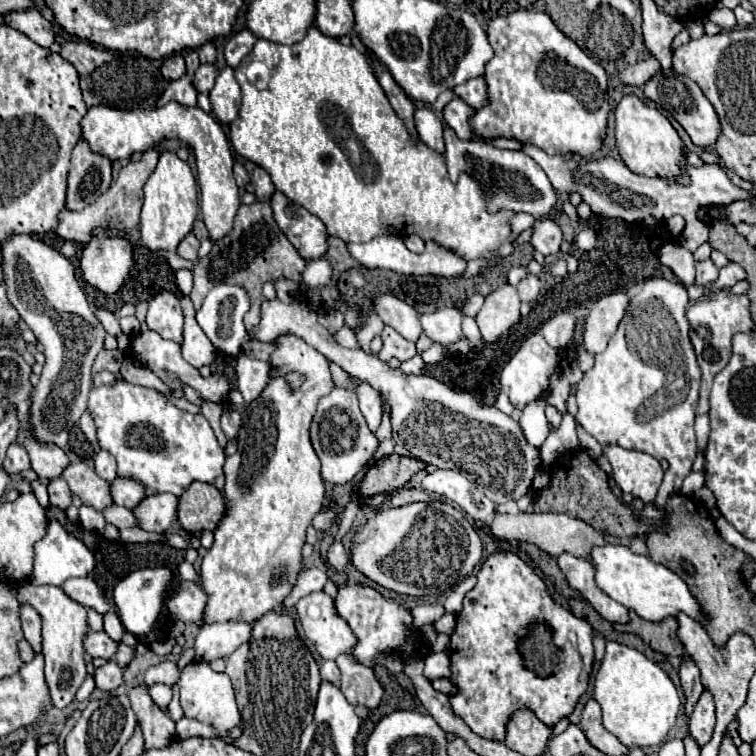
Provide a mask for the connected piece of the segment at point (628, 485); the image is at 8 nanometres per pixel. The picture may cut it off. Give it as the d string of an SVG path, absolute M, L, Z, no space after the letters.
M604 446L602 452L610 460L614 480L622 492L630 492L644 504L656 504L656 494L664 478L664 470L656 458L618 446Z

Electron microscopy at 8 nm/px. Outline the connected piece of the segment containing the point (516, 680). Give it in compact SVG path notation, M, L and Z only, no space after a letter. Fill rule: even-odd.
M496 552L496 554L492 554L492 556L490 556L490 558L488 558L488 560L486 560L486 562L482 564L482 568L478 570L478 574L476 574L476 578L478 578L478 584L476 584L476 586L474 586L474 588L472 588L472 590L470 590L470 592L466 594L466 598L464 598L464 608L462 608L462 612L460 612L460 616L458 616L458 624L456 624L456 632L452 634L452 640L450 640L450 648L448 648L448 654L450 654L450 662L452 662L452 676L450 676L450 680L454 680L454 684L458 684L458 696L450 696L450 704L452 704L452 710L454 710L454 714L456 714L456 716L460 716L460 718L462 718L462 720L466 722L466 726L468 726L468 728L470 728L470 730L472 730L474 734L478 734L478 736L482 736L482 738L486 738L486 740L496 740L496 742L502 742L502 740L504 740L504 730L506 730L506 720L508 720L508 718L510 718L510 714L512 714L514 710L518 710L518 708L530 708L532 712L536 712L536 716L538 716L538 718L540 718L540 720L542 720L542 722L544 722L546 726L550 726L550 728L554 728L554 726L558 724L558 720L560 720L560 718L564 718L564 716L570 716L570 714L572 714L572 710L574 710L574 706L576 706L576 702L578 702L578 698L580 698L580 696L584 694L584 690L586 690L586 686L588 686L588 678L590 678L590 672L592 672L592 660L594 660L594 646L592 646L592 626L590 626L590 624L588 624L586 620L582 620L582 618L576 618L576 616L574 616L574 614L572 614L570 610L566 610L566 608L562 608L562 606L558 606L558 604L556 604L556 602L554 602L554 600L550 598L550 594L548 594L548 590L546 590L546 586L544 586L544 582L542 582L542 578L540 578L540 576L538 576L538 574L536 574L536 572L534 572L534 570L532 570L532 568L530 568L530 566L528 566L528 564L526 564L524 560L522 560L522 558L518 558L518 556L516 556L516 554L512 554L512 552ZM538 622L544 622L544 624L546 624L546 626L548 626L548 628L552 630L552 640L554 640L554 644L556 644L556 648L558 648L558 656L562 656L562 664L558 664L558 668L556 668L556 672L552 672L552 674L550 674L550 670L552 670L552 664L554 664L554 662L552 662L552 656L554 656L554 650L556 650L556 648L554 648L554 644L552 644L552 642L548 640L548 636L540 636L540 634L536 634L534 630L532 630L532 632L528 634L528 628L530 628L532 624L538 624Z

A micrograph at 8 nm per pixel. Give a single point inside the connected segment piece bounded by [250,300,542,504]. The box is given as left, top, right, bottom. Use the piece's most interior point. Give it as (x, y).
(454, 430)

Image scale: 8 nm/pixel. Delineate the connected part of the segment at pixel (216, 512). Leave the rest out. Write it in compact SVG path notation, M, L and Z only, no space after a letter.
M194 482L180 496L178 522L188 532L216 530L224 514L226 514L226 500L224 494L214 484Z

